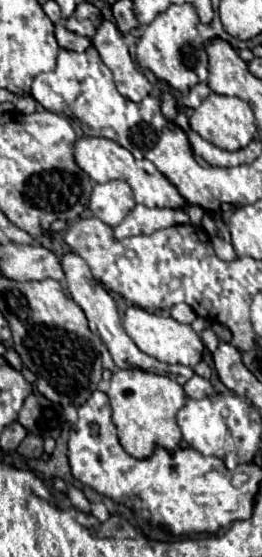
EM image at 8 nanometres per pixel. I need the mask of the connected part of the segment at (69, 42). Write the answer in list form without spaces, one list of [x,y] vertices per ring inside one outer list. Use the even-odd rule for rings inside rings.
[[[55,25],[55,37],[59,41],[59,45],[63,49],[71,49],[71,51],[85,51],[89,47],[89,39],[87,37],[79,37],[75,33],[71,33],[67,27],[63,25]]]

